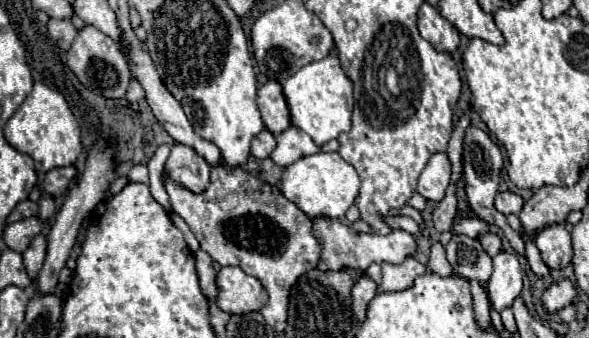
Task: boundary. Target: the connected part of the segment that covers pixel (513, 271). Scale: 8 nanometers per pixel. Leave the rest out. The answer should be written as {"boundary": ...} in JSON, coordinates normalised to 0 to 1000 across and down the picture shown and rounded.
{"boundary":[[[849,740],[846,757],[839,763],[839,805],[829,834],[832,882],[846,923],[859,905],[869,905],[873,882],[886,858],[886,822],[890,811],[879,775],[879,751]]]}

